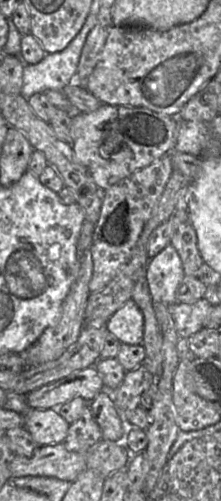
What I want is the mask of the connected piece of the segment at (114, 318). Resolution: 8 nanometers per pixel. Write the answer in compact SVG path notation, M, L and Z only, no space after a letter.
M133 299L128 300L111 316L107 322L107 330L112 333L120 343L143 345L144 317Z

